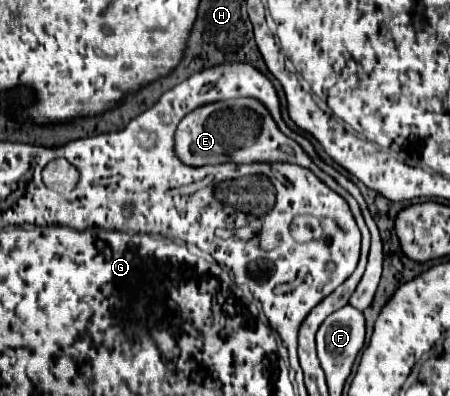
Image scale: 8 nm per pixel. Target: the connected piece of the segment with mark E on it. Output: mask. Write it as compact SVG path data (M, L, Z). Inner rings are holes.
M237 98L227 102L213 102L189 112L175 130L175 154L187 166L205 164L255 164L255 162L289 162L311 170L313 160L303 152L303 148L279 132L267 108L253 98Z

